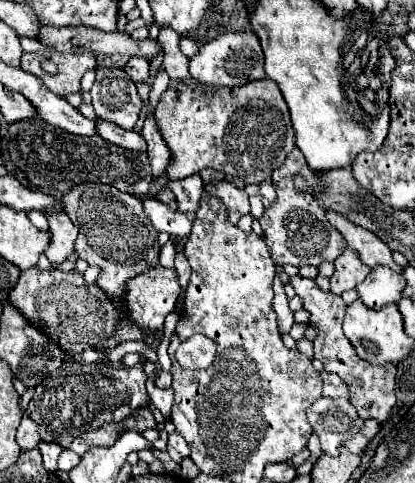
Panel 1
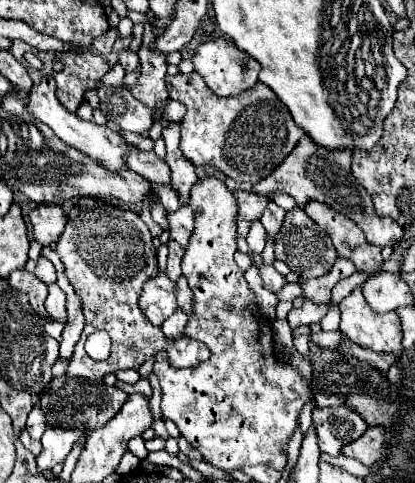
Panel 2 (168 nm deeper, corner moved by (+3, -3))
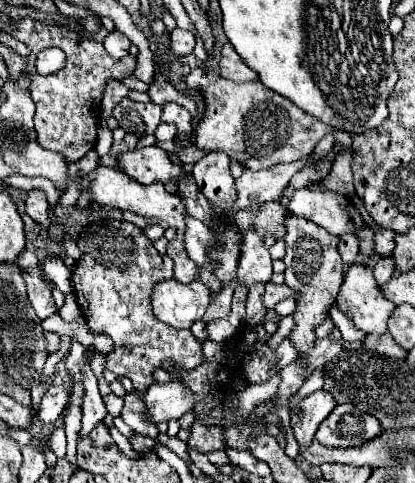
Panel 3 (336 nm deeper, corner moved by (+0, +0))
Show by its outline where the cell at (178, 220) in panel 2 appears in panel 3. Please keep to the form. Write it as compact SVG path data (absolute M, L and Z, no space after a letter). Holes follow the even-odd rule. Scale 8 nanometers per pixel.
M187 216L187 218L185 218L185 224L187 224L187 228L185 228L185 250L187 250L189 258L191 258L197 266L205 266L205 264L209 262L205 250L207 250L207 244L211 244L215 236L213 236L211 230L209 230L203 222L199 222L197 218Z

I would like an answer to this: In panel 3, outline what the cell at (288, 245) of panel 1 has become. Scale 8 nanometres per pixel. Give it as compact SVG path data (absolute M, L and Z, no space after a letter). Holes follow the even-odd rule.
M289 216L285 220L285 284L299 290L303 294L303 300L297 302L295 312L295 328L291 332L293 344L299 348L299 356L303 356L315 342L315 326L319 326L327 318L329 306L337 298L337 290L341 288L343 278L343 262L337 252L337 238L329 234L325 228L317 226L315 222L309 222L305 218Z

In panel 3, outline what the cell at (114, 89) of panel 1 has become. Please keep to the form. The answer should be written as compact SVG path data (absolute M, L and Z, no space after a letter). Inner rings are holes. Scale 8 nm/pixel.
M123 98L115 108L113 116L125 132L133 134L153 134L157 124L161 122L161 106L149 102L133 102L131 98Z

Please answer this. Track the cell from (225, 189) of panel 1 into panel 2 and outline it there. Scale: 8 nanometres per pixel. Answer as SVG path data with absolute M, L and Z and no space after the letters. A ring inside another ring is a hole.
M236 191L236 199L238 199L238 235L246 237L250 231L252 221L260 219L266 205L268 205L268 197L258 197L256 193L246 193L246 191Z

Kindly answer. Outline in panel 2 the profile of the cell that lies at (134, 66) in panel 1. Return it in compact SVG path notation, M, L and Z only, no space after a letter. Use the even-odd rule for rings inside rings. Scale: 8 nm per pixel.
M120 51L120 53L118 53L118 63L124 67L126 73L130 73L130 71L134 71L134 69L138 67L140 59L138 59L138 55L132 53L132 51Z

